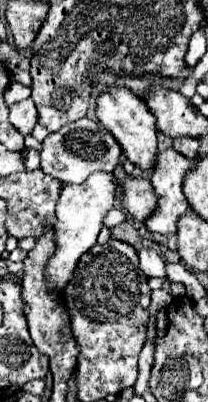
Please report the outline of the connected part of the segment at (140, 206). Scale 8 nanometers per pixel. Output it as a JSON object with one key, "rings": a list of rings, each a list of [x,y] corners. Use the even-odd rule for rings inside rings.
{"rings":[[[115,166],[113,180],[121,186],[121,204],[125,212],[137,222],[141,222],[141,218],[145,218],[145,214],[157,206],[157,196],[153,194],[149,180],[133,178],[123,170],[123,166]]]}

